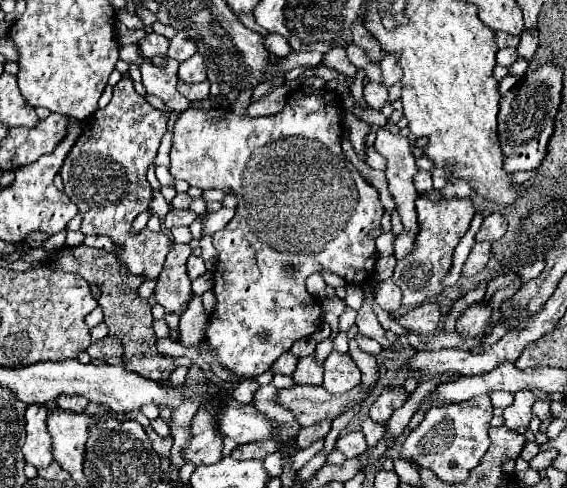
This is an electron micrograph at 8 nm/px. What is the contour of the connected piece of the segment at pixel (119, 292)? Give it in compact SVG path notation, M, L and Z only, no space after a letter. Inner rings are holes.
M64 245L50 255L48 267L56 267L56 269L62 269L62 271L76 273L76 275L84 277L90 285L96 285L100 289L98 305L104 311L104 323L108 327L108 335L118 339L124 345L122 365L128 371L140 373L142 377L150 377L150 379L156 379L156 381L168 381L170 379L170 375L174 371L176 357L162 355L156 349L156 335L154 335L154 329L152 329L150 305L148 305L146 299L140 299L138 293L136 293L142 279L128 275L124 271L124 267L118 263L118 259L114 257L114 253L104 253L102 249L92 249L92 247L86 247L86 245L78 245L78 247Z

